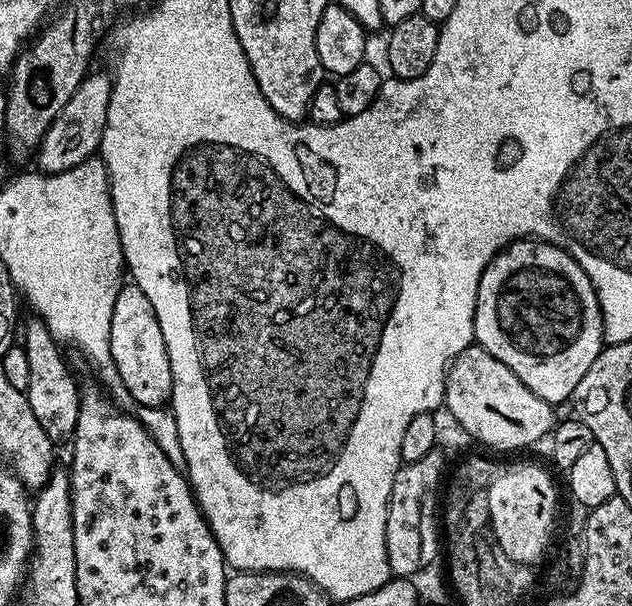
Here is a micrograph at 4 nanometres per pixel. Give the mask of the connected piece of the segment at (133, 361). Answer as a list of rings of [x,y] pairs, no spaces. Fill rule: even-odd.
[[[133,283],[123,284],[112,311],[112,335],[110,336],[112,359],[120,375],[129,400],[139,401],[139,406],[157,409],[170,400],[172,391],[172,367],[168,351],[164,347],[164,335],[160,335],[160,323],[148,303],[148,295]]]

